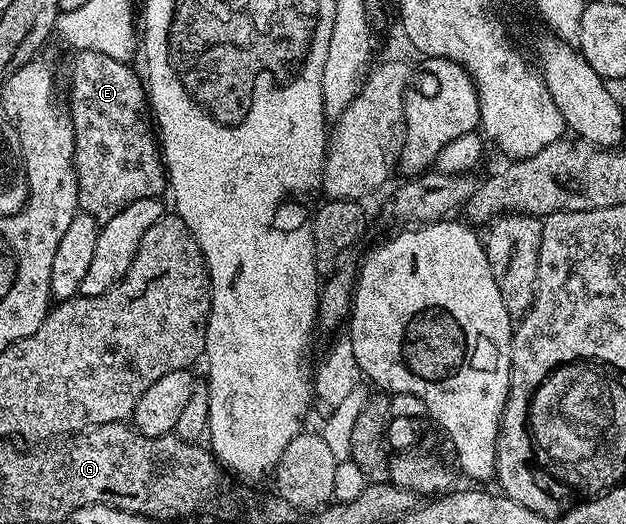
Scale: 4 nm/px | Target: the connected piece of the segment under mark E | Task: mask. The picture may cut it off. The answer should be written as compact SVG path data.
M95 50L77 52L74 57L69 68L67 111L75 138L77 203L80 211L104 222L115 218L123 206L139 202L139 198L164 197L165 161L158 137L141 113L141 107L144 109L147 104L147 88L142 77L133 73L133 64L107 58L107 54Z

